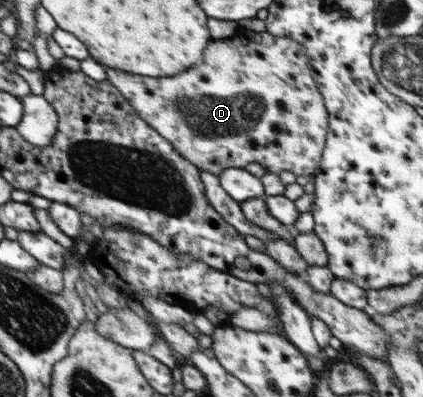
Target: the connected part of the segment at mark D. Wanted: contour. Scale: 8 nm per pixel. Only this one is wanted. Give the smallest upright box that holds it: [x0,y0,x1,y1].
[107,27,328,177]

